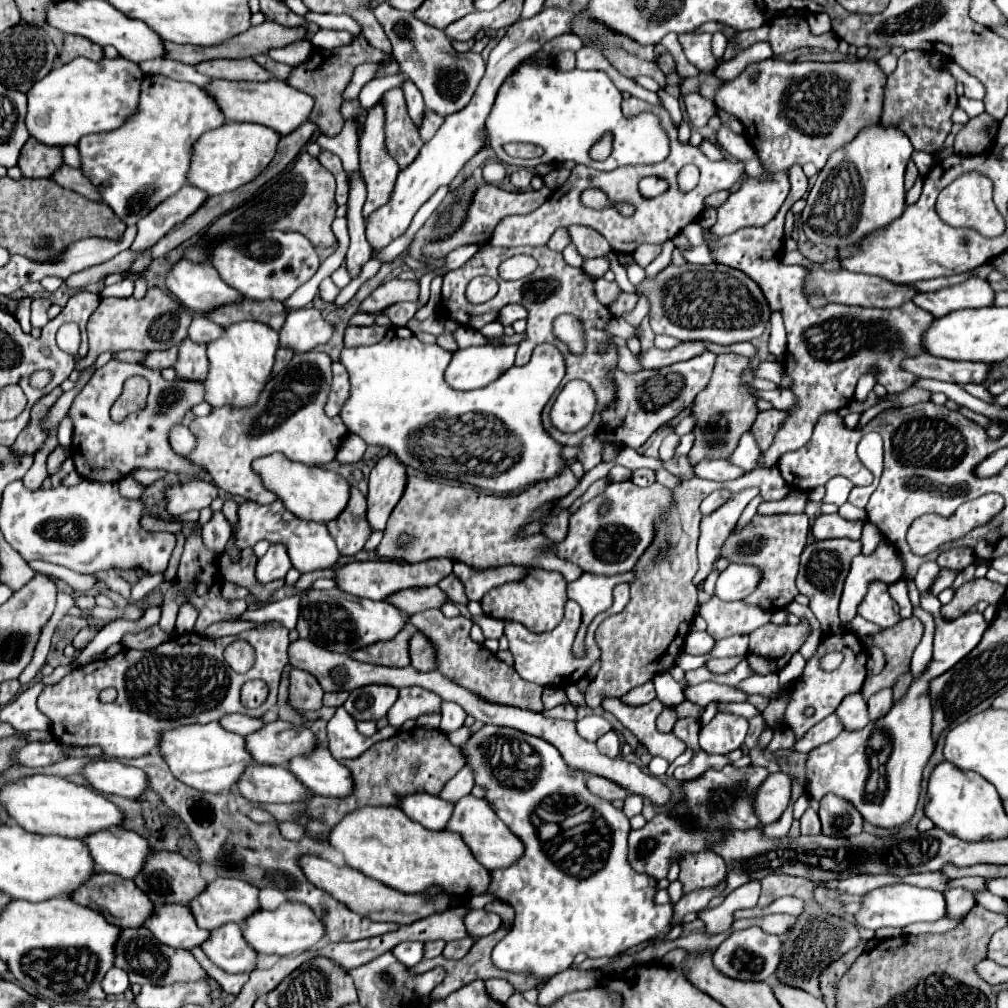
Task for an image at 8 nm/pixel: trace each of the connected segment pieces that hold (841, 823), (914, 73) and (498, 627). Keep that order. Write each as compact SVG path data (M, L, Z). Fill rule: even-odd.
M825 795L821 799L819 817L823 823L823 835L827 837L853 837L863 831L863 817L859 811L835 795Z
M905 51L899 57L897 69L887 75L881 123L897 127L899 121L899 129L909 137L915 150L935 153L943 147L951 131L951 113L957 107L957 93L955 79L947 71L933 69L929 57L929 53L921 51Z
M483 615L483 617L473 617L473 623L477 623L483 629L483 633L485 633L487 639L499 639L503 635L505 623L499 621L499 619L493 619L493 617Z

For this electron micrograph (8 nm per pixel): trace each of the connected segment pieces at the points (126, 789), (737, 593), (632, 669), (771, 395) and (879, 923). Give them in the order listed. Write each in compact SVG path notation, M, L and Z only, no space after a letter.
M115 759L91 761L83 769L83 777L89 781L93 789L105 795L137 799L149 791L149 781L141 769L123 765Z
M729 565L717 579L715 595L723 601L745 599L749 593L753 593L753 589L757 589L761 579L761 569L755 565Z
M753 469L741 479L715 483L705 479L689 479L681 481L679 487L673 489L675 507L671 513L659 523L659 535L651 543L651 547L641 555L635 565L637 579L631 583L631 601L629 605L617 613L607 617L595 631L595 641L601 649L601 669L597 677L591 681L585 699L591 709L597 709L601 701L609 695L623 697L631 689L651 681L655 673L667 671L675 657L681 651L683 637L689 631L689 623L693 619L693 609L697 605L697 587L691 583L697 573L697 539L699 539L699 523L701 523L701 501L717 491L728 489L731 493L739 493L747 487L757 487L759 495L765 501L783 499L789 493L789 485L777 471L773 469Z
M775 389L775 391L769 391L769 393L763 393L761 391L761 399L767 399L771 401L777 409L791 409L793 405L797 405L797 395L793 395L791 391L781 391L781 389Z
M889 885L875 891L869 891L861 903L861 911L855 915L855 921L869 929L879 927L907 927L911 923L931 923L945 917L945 897L935 889L921 889L913 885Z

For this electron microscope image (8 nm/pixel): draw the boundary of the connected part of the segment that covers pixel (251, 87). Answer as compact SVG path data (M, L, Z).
M269 79L265 83L249 81L213 81L207 91L215 97L227 121L249 121L277 129L281 135L289 135L293 129L303 125L313 111L313 97L293 89L289 83Z

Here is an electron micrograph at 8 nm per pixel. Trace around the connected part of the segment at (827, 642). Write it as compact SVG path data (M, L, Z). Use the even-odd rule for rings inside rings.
M837 633L837 635L825 635L821 639L821 645L817 649L817 655L813 659L807 661L807 667L803 671L803 675L793 683L793 693L791 693L791 701L787 705L785 711L785 723L793 729L793 733L797 735L797 739L801 739L815 723L823 721L825 717L829 717L831 713L835 713L837 705L851 693L857 693L865 681L865 663L867 663L867 649L863 647L861 639L855 637L853 633ZM829 651L841 651L843 653L843 663L835 669L835 671L823 671L819 667L821 659L829 653ZM805 707L813 707L815 713L811 717L805 715Z

